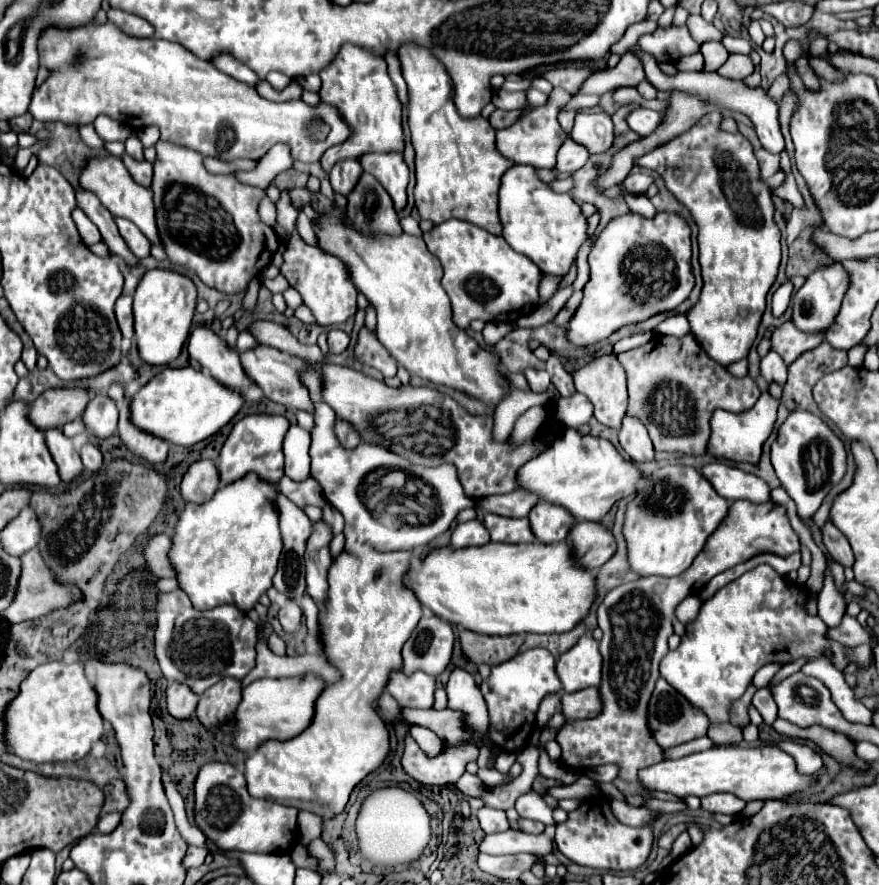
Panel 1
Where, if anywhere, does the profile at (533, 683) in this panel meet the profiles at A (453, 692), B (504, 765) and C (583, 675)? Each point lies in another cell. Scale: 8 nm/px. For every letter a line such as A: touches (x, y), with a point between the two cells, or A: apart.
A: touches (487, 710)
B: touches (508, 751)
C: touches (557, 676)

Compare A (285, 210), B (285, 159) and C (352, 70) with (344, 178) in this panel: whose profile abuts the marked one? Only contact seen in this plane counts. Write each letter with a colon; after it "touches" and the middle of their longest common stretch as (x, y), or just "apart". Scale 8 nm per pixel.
A: apart
B: apart
C: touches (341, 160)

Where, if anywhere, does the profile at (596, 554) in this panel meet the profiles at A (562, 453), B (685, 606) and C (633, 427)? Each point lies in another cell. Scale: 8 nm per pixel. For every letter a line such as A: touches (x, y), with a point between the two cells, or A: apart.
A: touches (588, 520)
B: apart
C: apart

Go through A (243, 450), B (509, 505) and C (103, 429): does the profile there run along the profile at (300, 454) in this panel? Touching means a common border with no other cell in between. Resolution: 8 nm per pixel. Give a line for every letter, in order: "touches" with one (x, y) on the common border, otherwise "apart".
A: touches (282, 449)
B: apart
C: apart

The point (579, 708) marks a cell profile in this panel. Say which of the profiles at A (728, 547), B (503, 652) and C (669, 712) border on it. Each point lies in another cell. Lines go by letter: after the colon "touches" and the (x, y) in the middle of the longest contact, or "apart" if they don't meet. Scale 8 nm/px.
A: touches (594, 715)
B: apart
C: apart

